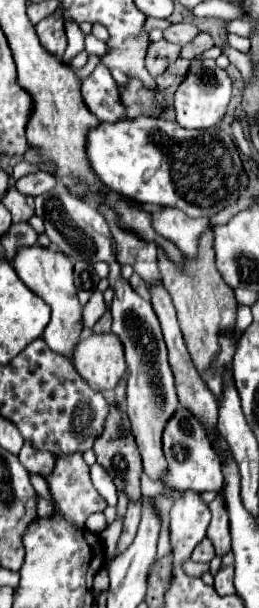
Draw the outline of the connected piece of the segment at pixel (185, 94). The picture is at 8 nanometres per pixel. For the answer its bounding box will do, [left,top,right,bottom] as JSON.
[173,60,231,130]

